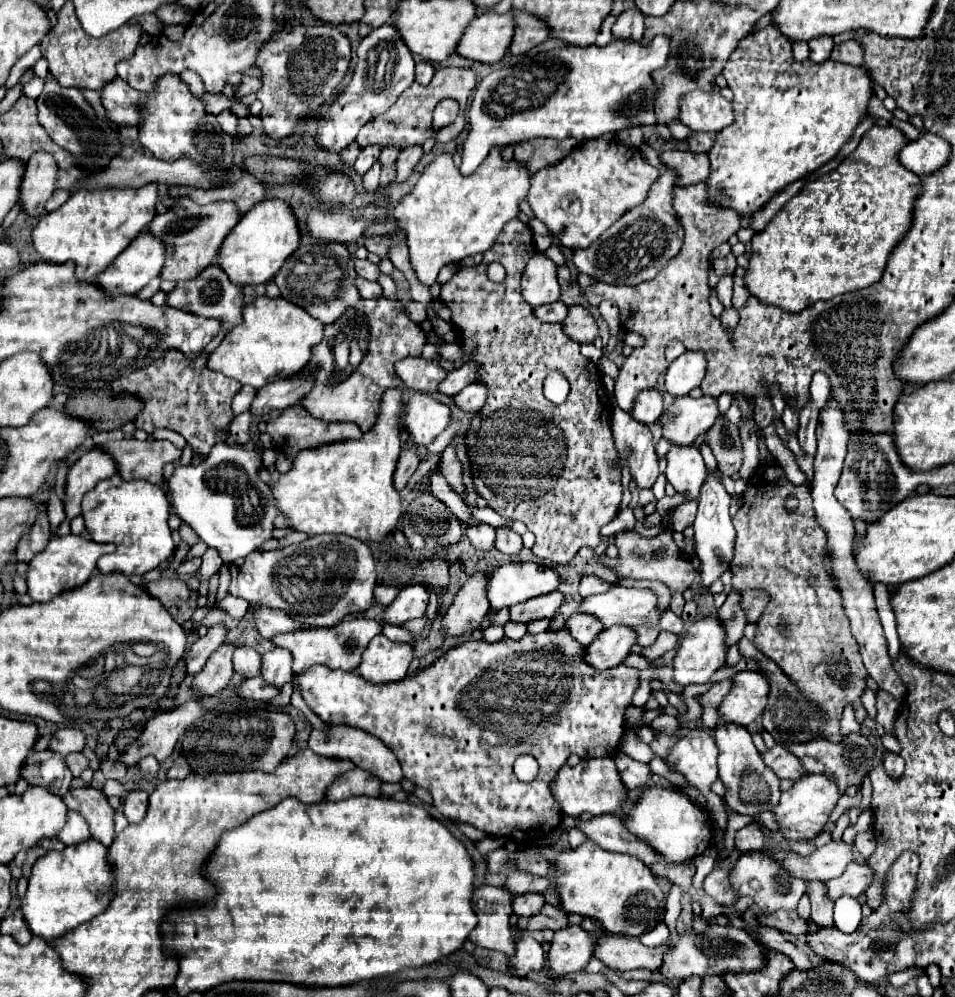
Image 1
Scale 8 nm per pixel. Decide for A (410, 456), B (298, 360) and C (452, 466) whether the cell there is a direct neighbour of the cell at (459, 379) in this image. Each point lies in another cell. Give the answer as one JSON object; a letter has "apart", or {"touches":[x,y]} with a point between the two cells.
{"A":"apart","B":"apart","C":"apart"}

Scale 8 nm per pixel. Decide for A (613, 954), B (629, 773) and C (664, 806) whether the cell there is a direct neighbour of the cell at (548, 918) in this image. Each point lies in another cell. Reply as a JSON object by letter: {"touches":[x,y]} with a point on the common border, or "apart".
{"A":"apart","B":"apart","C":"apart"}

